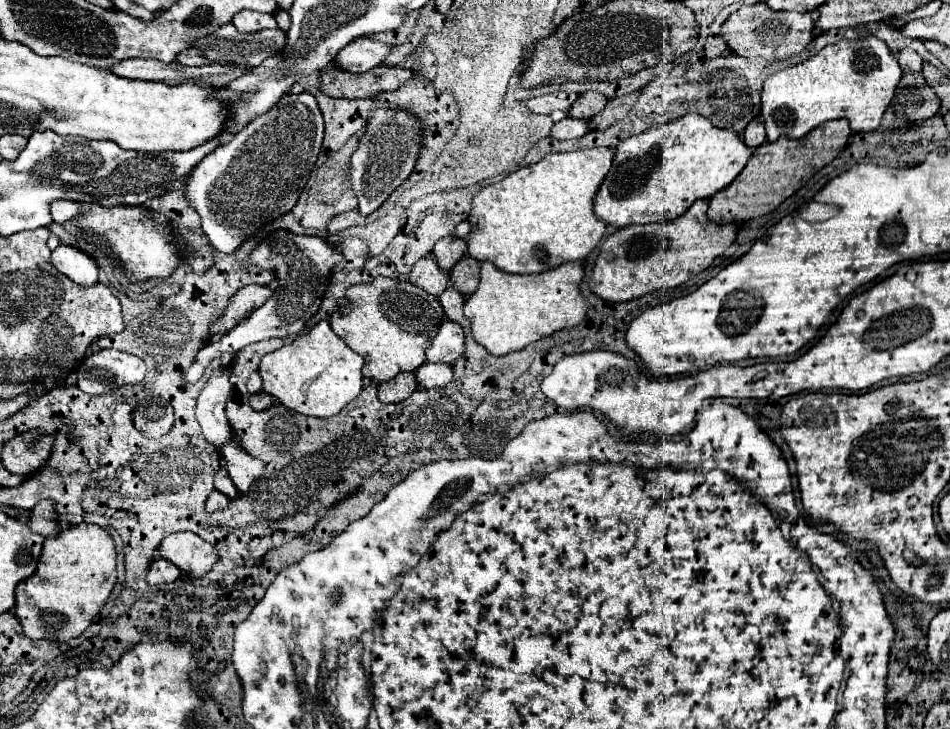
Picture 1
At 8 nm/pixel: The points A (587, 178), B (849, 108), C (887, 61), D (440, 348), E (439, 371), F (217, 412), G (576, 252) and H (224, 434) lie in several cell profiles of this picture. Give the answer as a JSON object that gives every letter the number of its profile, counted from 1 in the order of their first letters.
{"A":1,"B":2,"C":2,"D":3,"E":4,"F":5,"G":1,"H":5}

